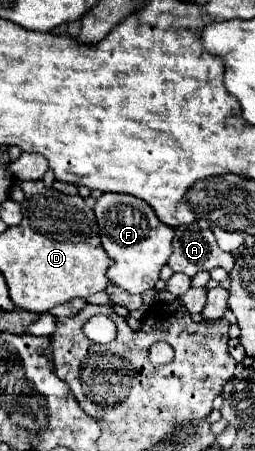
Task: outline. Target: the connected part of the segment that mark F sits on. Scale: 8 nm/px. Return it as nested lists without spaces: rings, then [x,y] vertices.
[[[102,193],[102,197],[96,199],[94,213],[100,227],[102,247],[114,259],[108,269],[110,283],[126,289],[128,293],[146,293],[154,289],[160,279],[160,269],[172,255],[174,229],[164,225],[146,201],[126,193]]]

